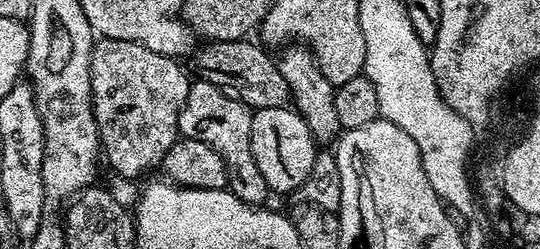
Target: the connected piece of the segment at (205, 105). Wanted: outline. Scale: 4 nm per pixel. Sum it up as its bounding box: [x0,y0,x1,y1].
[178,80,270,208]

